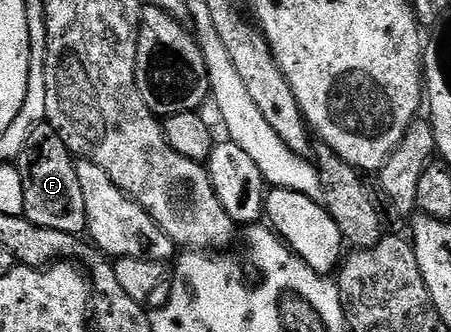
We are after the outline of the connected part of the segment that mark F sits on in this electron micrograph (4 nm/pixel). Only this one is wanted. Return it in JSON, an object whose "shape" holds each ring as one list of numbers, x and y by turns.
{"shape":[[48,124,35,128,28,136,22,155,16,159,24,184,24,216,40,228,56,228,78,236,86,230,84,196,80,189,80,176,76,176,76,158]]}

